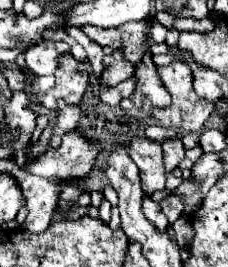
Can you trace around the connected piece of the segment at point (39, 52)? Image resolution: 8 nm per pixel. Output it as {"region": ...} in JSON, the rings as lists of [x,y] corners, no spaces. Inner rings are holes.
{"region":[[[42,40],[38,46],[26,50],[24,58],[28,68],[42,76],[42,74],[54,74],[56,70],[56,58],[62,54],[68,54],[70,48],[66,46],[66,42],[52,42],[52,40]]]}

